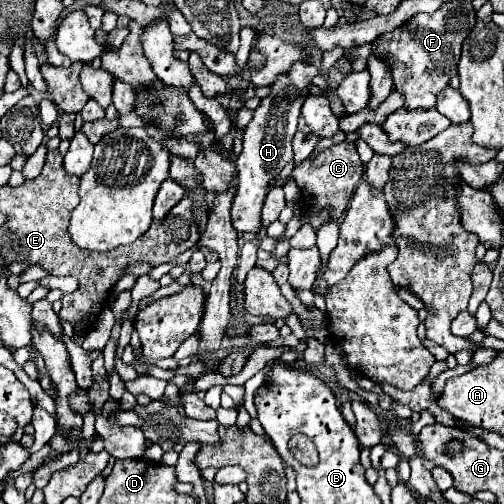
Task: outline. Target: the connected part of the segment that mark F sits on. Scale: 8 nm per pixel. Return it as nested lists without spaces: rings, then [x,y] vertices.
[[[445,2],[435,14],[419,14],[413,20],[401,24],[395,34],[385,34],[371,44],[373,54],[381,56],[391,68],[393,88],[405,98],[407,110],[429,110],[437,104],[437,94],[449,86],[449,80],[457,76],[457,64],[461,56],[461,44],[469,36],[475,24],[475,10],[471,2]]]

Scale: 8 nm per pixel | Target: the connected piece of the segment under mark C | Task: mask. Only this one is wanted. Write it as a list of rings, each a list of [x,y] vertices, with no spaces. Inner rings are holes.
[[[341,142],[341,144],[335,144],[335,146],[319,152],[315,158],[303,160],[301,164],[297,164],[297,168],[293,168],[293,172],[289,176],[297,182],[297,186],[307,188],[307,192],[311,194],[311,202],[305,206],[307,212],[319,210],[323,206],[331,206],[333,218],[339,218],[343,214],[343,210],[347,208],[357,184],[363,178],[363,164],[361,164],[355,144]]]

